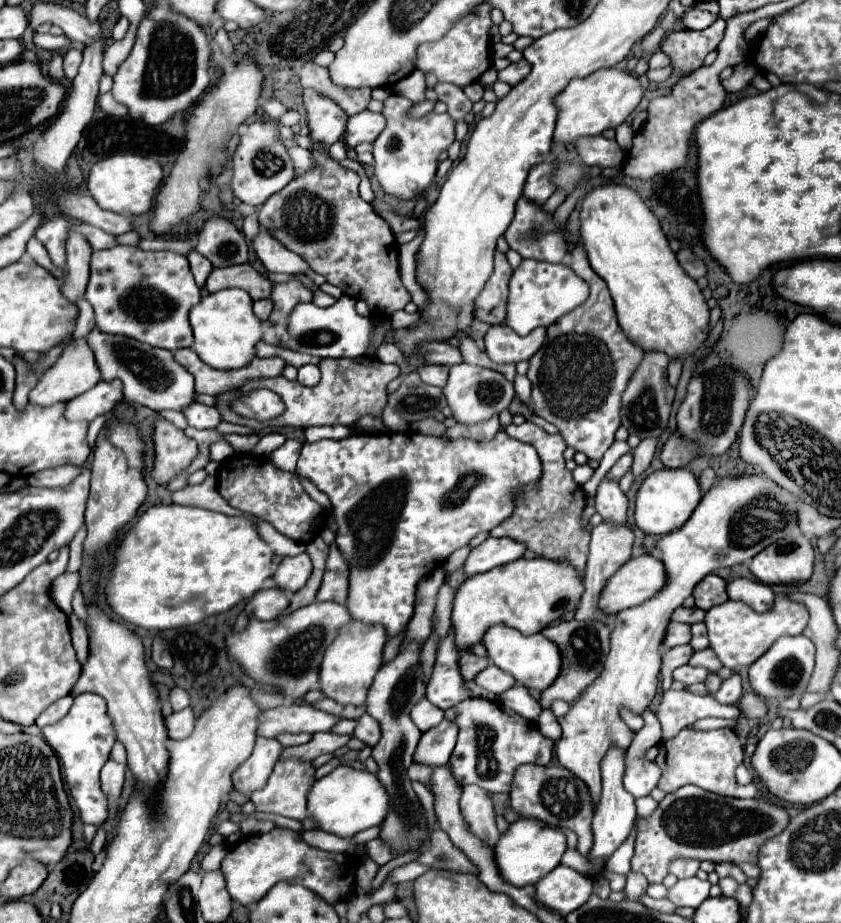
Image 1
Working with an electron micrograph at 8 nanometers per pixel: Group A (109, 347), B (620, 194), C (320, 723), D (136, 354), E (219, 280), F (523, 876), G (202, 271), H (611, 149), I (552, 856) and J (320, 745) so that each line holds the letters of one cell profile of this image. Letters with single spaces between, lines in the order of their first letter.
A D
B
C
E
F I
G
H
J

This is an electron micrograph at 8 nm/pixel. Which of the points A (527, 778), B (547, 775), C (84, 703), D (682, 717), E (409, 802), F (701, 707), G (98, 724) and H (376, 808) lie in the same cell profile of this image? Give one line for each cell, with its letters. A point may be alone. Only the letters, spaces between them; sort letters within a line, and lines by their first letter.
A B
C G
D F
E
H

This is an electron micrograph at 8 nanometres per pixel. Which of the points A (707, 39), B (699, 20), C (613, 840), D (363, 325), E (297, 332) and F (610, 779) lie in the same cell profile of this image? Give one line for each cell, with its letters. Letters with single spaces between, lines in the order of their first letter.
A
B
C F
D E

